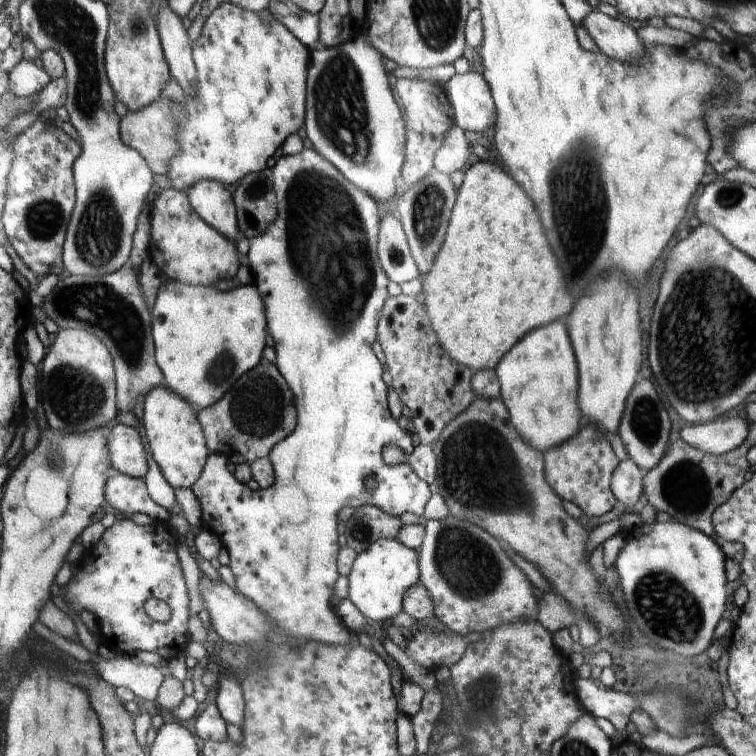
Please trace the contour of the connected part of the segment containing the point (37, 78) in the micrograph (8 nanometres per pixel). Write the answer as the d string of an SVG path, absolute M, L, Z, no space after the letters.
M23 58L9 72L8 91L18 97L32 96L38 94L51 80L42 68Z

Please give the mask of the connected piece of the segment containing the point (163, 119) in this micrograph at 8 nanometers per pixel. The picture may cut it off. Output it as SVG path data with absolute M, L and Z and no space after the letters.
M159 97L140 110L128 111L119 122L122 142L137 150L154 174L165 176L166 172L168 172L170 158L174 158L178 154L178 150L180 150L178 138L176 138L178 126L174 122L174 114L170 112L170 104L172 103L173 100Z

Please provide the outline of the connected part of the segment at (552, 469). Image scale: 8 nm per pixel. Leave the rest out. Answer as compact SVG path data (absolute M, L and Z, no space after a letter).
M583 422L568 442L544 454L544 462L545 478L550 488L563 500L576 504L584 514L598 518L614 508L616 497L612 494L610 480L621 460L614 454L609 436L596 424Z

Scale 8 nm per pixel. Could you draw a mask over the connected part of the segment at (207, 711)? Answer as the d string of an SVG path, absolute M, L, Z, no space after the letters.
M212 696L202 706L201 713L194 722L194 728L201 740L224 742L228 739L228 724L222 718Z

